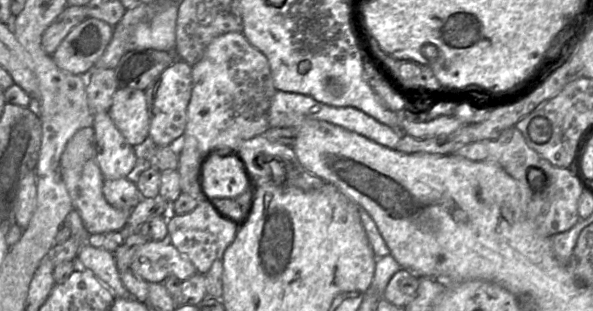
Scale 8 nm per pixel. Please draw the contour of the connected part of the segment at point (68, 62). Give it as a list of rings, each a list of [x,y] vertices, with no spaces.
[[[86,18],[58,46],[52,55],[55,64],[68,73],[87,76],[110,44],[113,29],[104,21]]]

